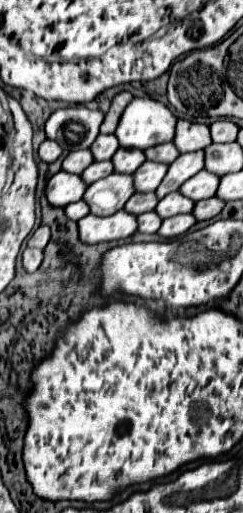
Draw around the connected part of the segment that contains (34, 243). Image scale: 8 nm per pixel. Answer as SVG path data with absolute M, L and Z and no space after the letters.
M39 226L27 240L29 248L45 248L49 242L49 226Z

